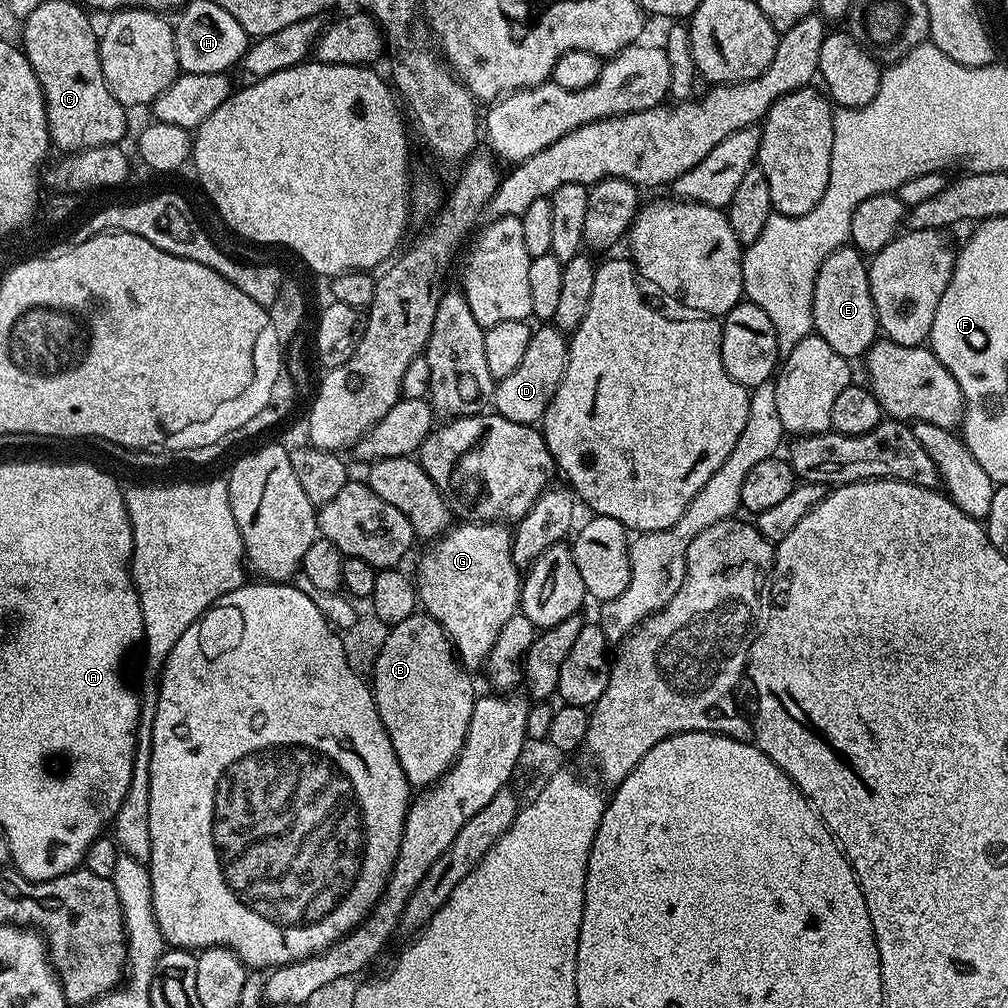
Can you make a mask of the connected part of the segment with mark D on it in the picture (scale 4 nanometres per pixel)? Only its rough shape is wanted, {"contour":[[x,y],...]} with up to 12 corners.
{"contour":[[537,327],[495,385],[495,415],[539,425],[562,382],[569,337]]}

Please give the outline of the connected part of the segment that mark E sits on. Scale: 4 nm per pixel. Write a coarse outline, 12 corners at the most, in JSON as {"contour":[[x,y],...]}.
{"contour":[[856,248],[822,262],[814,332],[849,362],[876,343],[868,264]]}

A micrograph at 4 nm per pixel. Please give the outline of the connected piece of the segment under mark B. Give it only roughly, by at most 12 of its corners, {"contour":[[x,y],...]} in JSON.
{"contour":[[430,615],[387,629],[370,671],[409,785],[445,776],[478,695]]}

